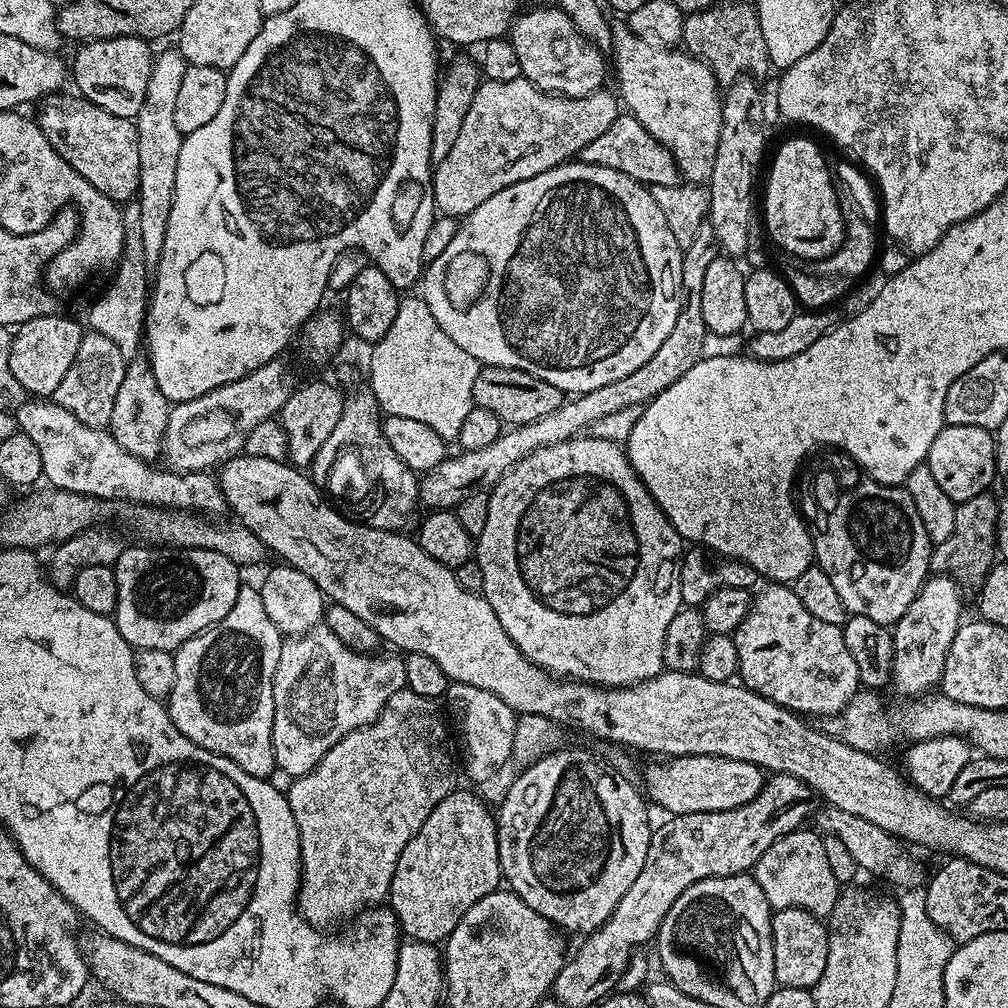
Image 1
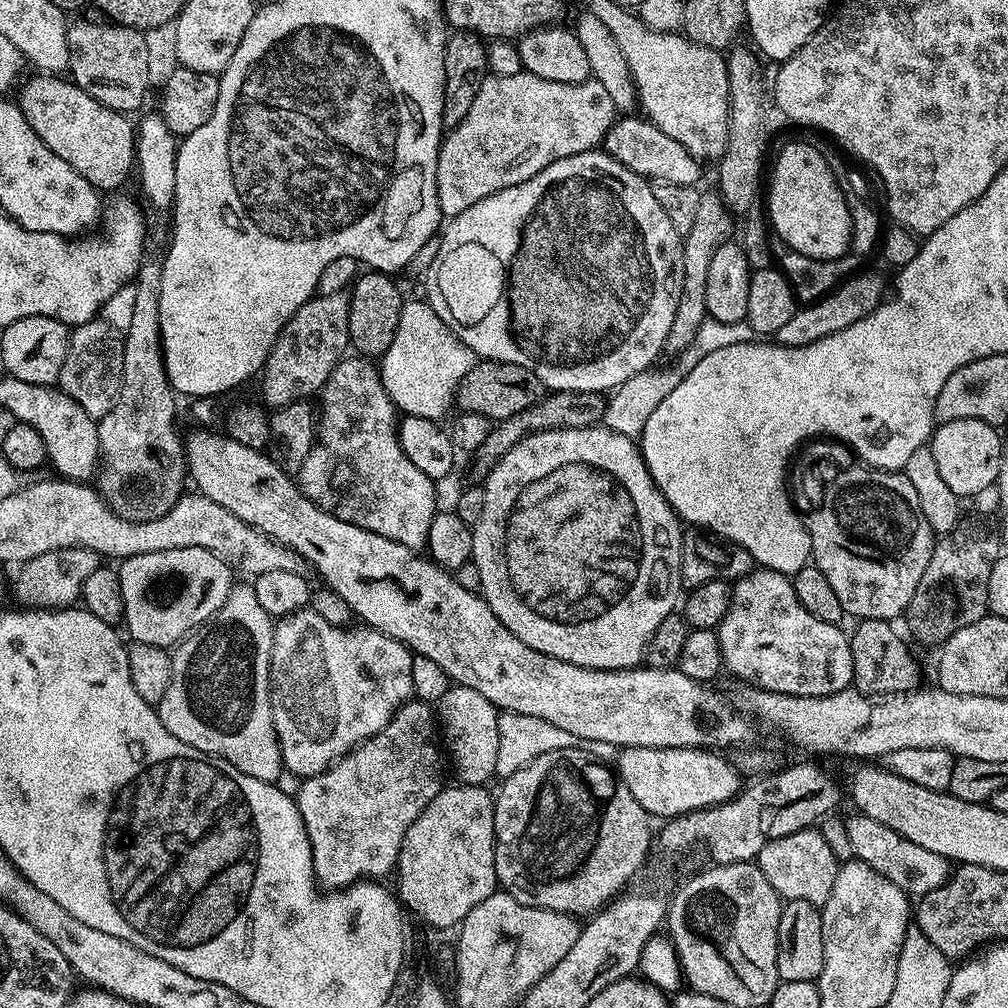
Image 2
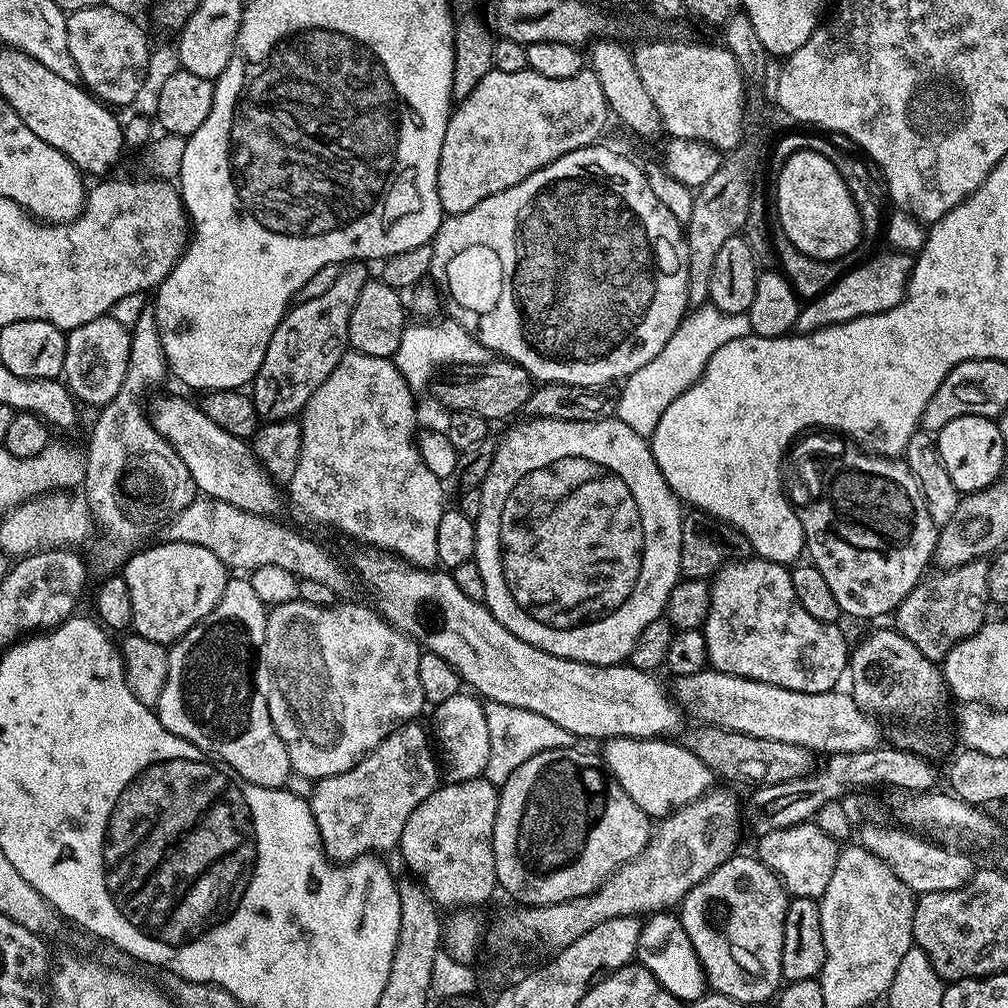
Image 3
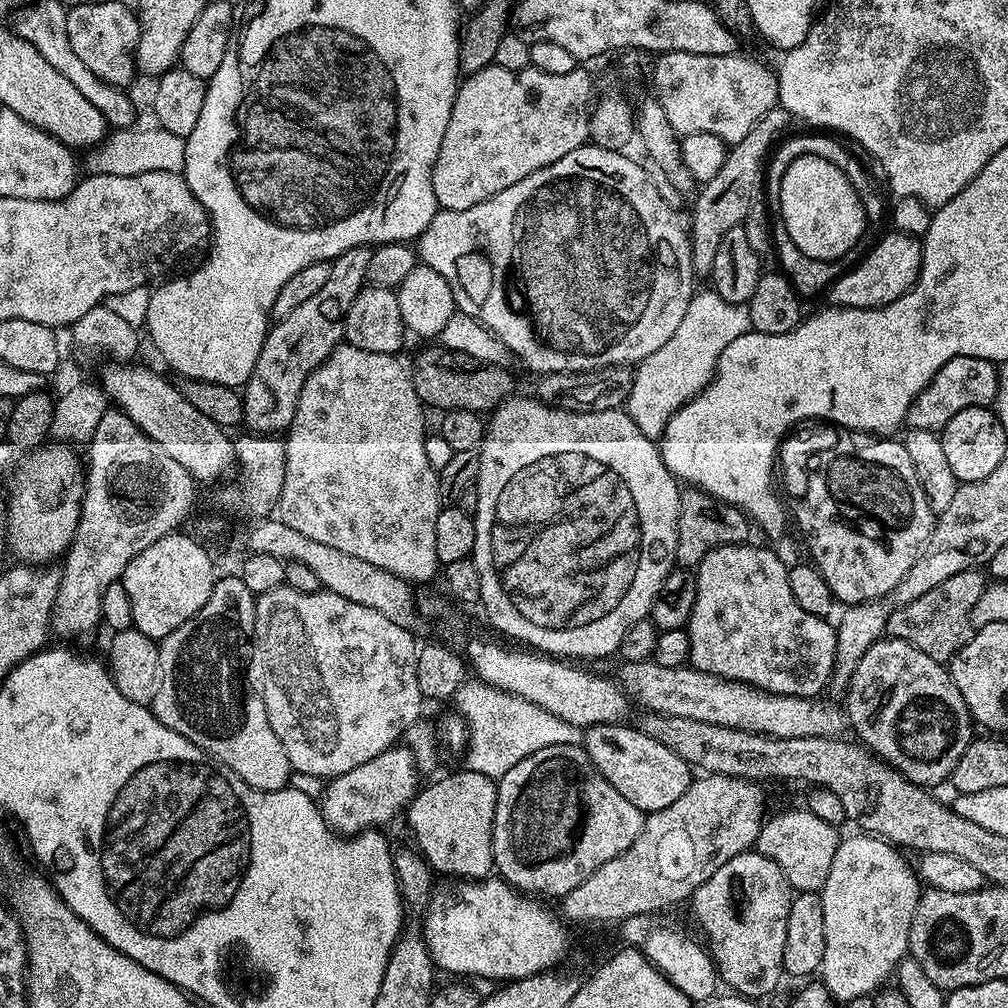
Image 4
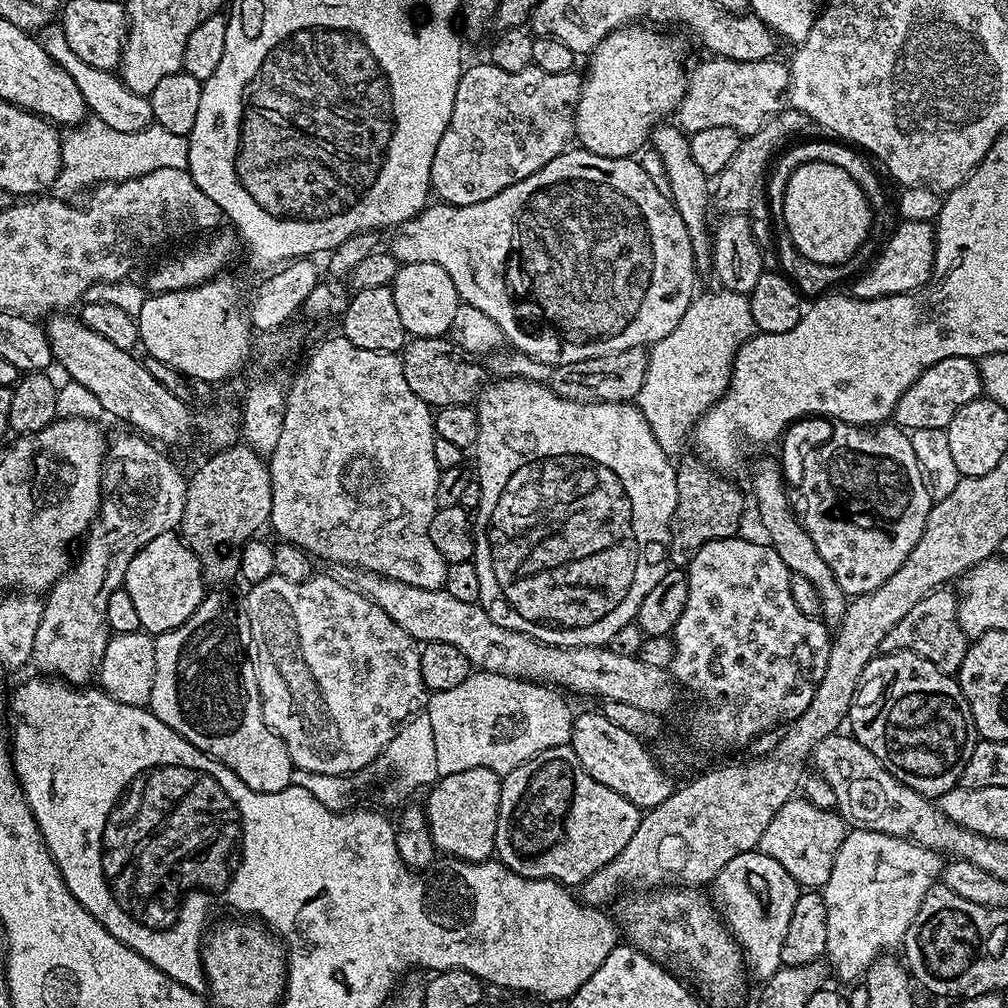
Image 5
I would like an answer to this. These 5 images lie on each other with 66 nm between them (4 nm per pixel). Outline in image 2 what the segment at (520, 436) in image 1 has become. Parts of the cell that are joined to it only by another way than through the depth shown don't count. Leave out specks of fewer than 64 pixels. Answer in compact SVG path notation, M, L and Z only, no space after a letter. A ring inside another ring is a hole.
M701 195L698 202L698 215L694 217L694 226L690 234L683 237L684 257L682 258L682 290L678 310L674 310L674 322L670 322L670 334L664 343L664 352L679 357L694 342L698 330L702 327L708 316L706 310L706 278L710 271L710 258L714 258L714 250L718 246L729 243L732 232L731 220L733 213L724 207L723 200L719 195Z

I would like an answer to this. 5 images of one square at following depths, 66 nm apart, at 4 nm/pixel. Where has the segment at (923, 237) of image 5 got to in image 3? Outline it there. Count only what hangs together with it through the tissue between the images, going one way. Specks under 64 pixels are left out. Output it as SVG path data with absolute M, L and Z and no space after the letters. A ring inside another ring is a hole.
M884 250L873 260L865 259L842 276L823 295L818 295L801 307L795 331L800 334L817 332L835 324L845 324L859 316L882 314L904 300L908 279L912 277L913 257L907 252Z

